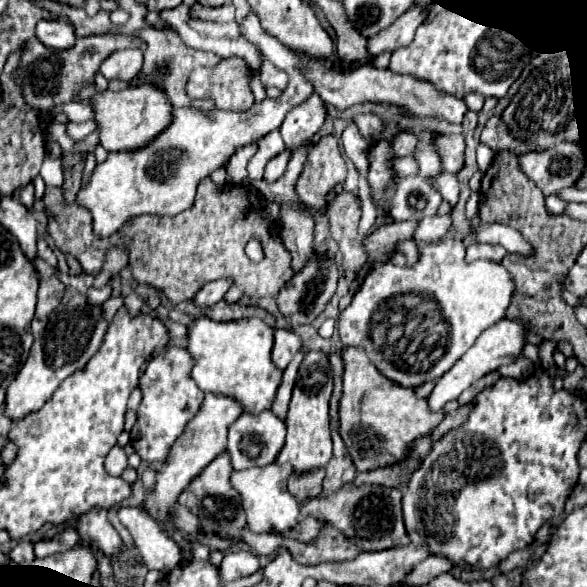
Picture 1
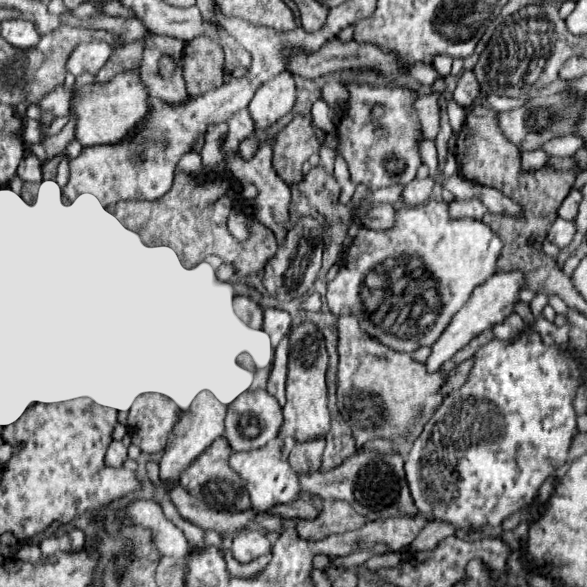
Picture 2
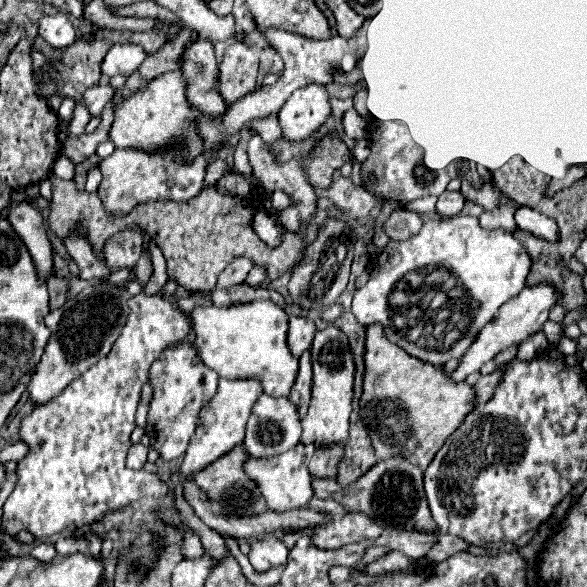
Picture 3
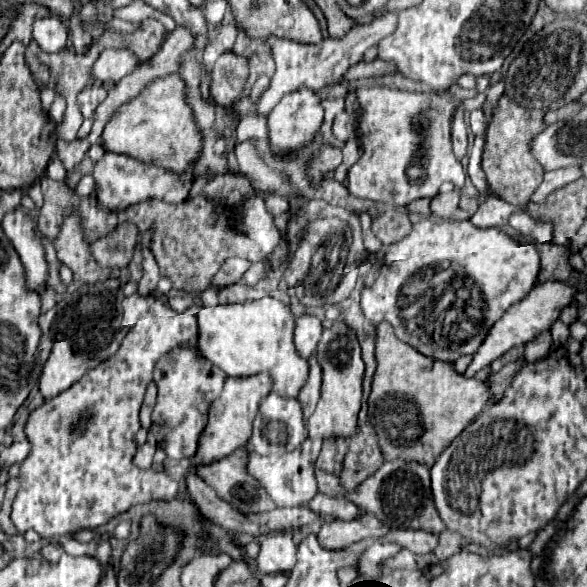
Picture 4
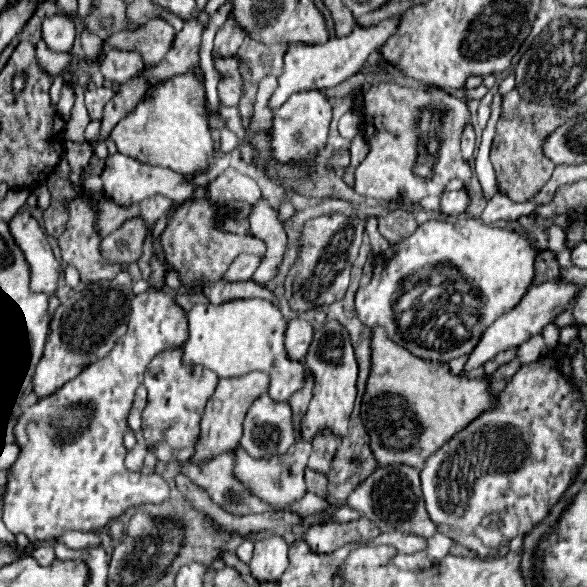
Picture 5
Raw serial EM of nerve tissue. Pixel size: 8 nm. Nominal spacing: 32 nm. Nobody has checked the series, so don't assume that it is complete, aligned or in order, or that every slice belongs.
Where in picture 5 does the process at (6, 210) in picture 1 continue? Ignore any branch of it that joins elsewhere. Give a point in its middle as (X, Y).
(45, 270)

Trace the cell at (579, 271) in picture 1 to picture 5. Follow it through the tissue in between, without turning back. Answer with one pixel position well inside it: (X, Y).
(586, 256)

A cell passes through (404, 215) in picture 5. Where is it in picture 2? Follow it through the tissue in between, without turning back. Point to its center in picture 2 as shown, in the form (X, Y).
(383, 217)

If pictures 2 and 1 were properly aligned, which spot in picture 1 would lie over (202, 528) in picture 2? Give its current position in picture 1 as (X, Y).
(195, 544)

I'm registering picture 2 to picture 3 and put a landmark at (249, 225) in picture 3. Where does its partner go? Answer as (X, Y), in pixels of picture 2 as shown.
(220, 220)

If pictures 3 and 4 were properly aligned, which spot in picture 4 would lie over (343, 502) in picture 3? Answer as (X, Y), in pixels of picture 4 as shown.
(351, 500)

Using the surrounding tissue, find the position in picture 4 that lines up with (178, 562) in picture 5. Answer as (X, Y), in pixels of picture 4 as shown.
(186, 560)

